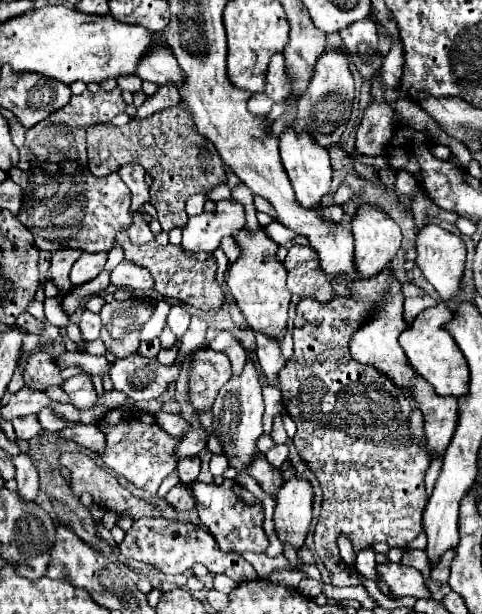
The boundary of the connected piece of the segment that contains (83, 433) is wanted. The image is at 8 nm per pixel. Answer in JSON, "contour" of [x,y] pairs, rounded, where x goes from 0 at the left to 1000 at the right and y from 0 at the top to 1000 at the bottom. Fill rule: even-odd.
{"contour":[[[147,694],[147,697],[131,697],[122,704],[122,713],[131,717],[151,717],[193,736],[210,736],[214,733],[214,704],[205,704],[201,694]]]}

